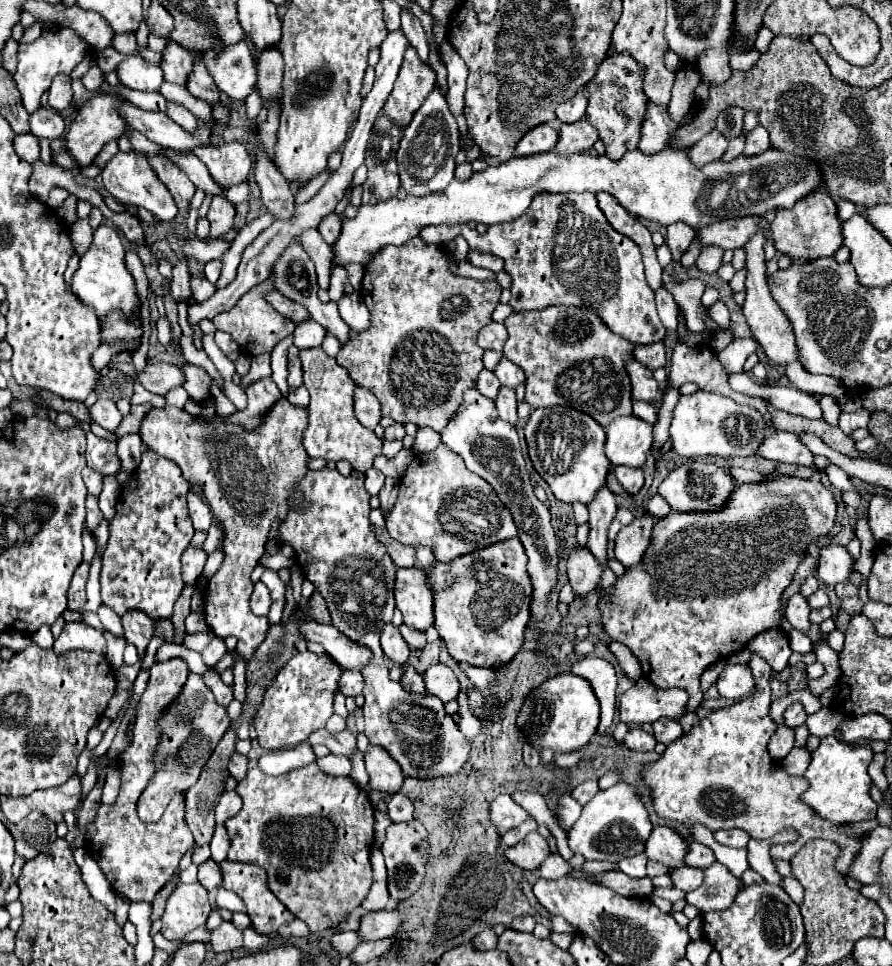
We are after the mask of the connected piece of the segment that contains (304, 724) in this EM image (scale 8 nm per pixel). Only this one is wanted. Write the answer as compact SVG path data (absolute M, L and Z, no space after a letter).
M295 653L275 675L263 701L255 713L253 727L257 731L257 741L263 749L285 749L299 745L313 731L323 729L327 719L333 715L333 695L337 691L337 679L341 669L327 659L327 655L315 653Z

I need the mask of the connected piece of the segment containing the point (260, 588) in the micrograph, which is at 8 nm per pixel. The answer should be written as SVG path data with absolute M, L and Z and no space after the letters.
M259 581L255 583L255 591L251 595L251 611L255 615L267 615L269 613L269 607L271 607L271 597L269 597L269 591L267 587Z

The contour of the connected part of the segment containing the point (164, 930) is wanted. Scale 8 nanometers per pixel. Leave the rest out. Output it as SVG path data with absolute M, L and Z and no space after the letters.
M179 883L167 899L165 913L161 917L161 935L165 939L183 939L189 931L205 925L211 913L207 891L199 885Z

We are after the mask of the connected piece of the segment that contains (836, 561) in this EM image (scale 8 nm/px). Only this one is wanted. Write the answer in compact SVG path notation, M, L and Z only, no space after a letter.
M827 545L819 551L819 563L817 563L817 575L827 585L837 585L849 579L853 573L855 561L841 545Z

